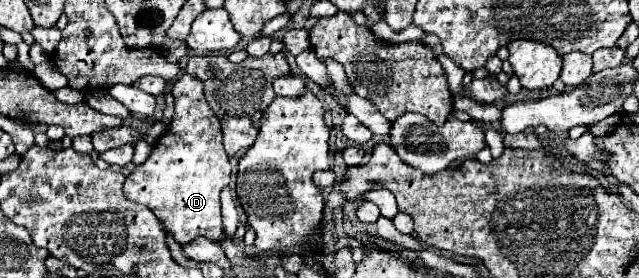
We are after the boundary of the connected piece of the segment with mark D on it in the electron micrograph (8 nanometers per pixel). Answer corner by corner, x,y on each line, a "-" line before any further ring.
183,74
171,92
175,98
175,118
167,128
173,130
167,130
153,146
147,162
127,176
123,192
129,200
145,204
161,220
165,234
171,234
179,244
189,244
197,236
205,236
221,242
229,260
243,253
229,251
232,240
225,236
221,222
219,194
231,176
231,162
221,142
221,124
207,104
203,84
197,76

